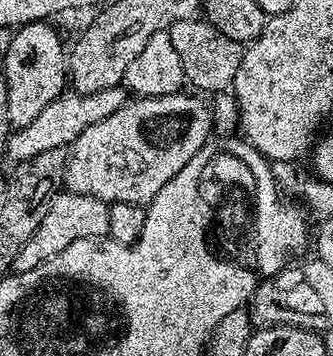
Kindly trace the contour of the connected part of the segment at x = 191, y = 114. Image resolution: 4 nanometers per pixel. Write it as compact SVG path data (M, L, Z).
M186 91L174 92L168 96L141 96L128 99L109 118L101 118L101 122L89 126L89 130L76 138L74 144L70 145L67 154L67 165L65 166L65 178L63 188L68 192L77 194L89 194L98 200L104 200L108 205L117 202L133 202L144 206L151 203L151 199L208 143L207 134L213 130L213 112L198 95L187 96Z

